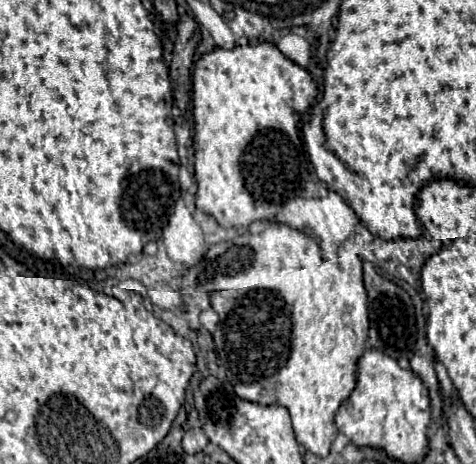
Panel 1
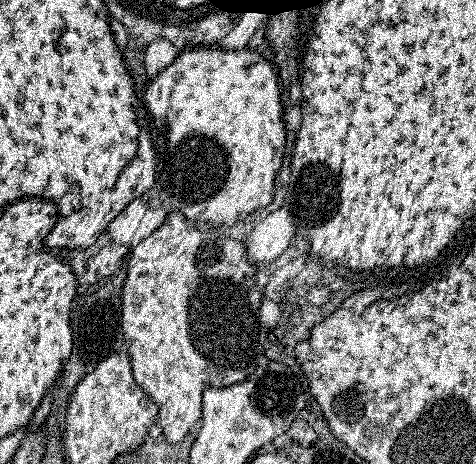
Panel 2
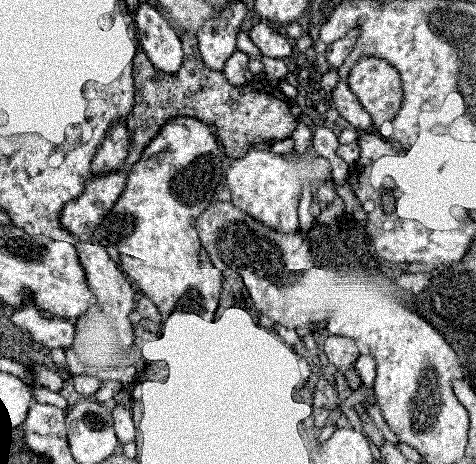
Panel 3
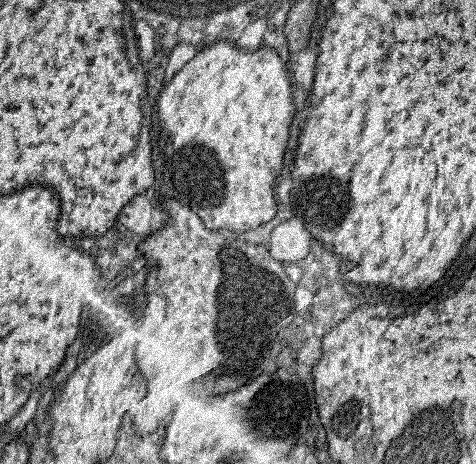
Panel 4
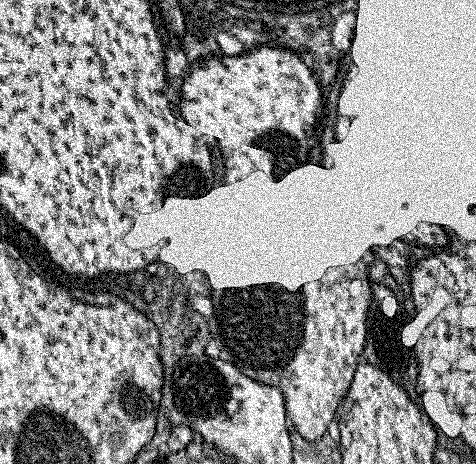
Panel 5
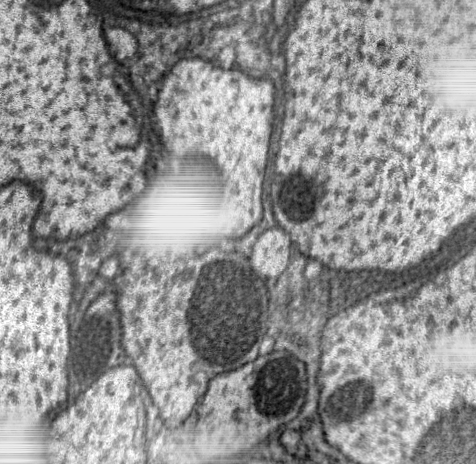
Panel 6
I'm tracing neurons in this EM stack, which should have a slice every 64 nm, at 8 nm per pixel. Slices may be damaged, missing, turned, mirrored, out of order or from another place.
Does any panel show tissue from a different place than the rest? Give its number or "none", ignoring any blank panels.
3

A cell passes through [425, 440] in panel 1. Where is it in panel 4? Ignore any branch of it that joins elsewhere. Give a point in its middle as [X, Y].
[97, 408]

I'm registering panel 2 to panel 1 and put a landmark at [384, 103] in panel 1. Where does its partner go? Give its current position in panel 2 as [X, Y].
[82, 111]

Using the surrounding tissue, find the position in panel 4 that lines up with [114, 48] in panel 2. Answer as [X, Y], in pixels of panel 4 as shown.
[138, 47]

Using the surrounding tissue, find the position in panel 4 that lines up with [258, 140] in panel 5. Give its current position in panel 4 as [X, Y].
[211, 162]

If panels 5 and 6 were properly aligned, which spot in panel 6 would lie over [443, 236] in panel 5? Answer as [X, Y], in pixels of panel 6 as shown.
[39, 220]

